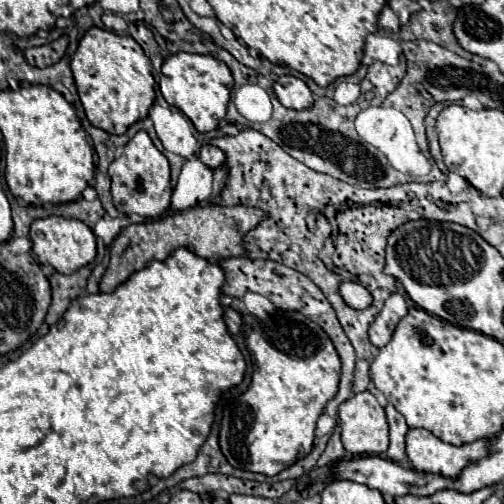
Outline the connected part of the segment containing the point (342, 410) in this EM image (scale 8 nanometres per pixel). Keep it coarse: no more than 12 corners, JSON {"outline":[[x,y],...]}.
{"outline":[[370,391],[338,407],[352,455],[388,449],[384,407]]}

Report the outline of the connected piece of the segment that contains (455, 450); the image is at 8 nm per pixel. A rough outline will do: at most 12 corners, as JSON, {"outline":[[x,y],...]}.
{"outline":[[426,429],[406,433],[418,471],[456,477],[488,455],[490,439],[456,447]]}

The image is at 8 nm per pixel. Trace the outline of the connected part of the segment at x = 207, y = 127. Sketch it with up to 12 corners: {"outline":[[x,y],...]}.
{"outline":[[172,55],[166,103],[200,133],[226,115],[234,79],[210,55]]}

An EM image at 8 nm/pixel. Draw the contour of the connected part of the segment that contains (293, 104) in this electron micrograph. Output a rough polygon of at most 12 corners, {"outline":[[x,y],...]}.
{"outline":[[278,77],[274,93],[284,107],[308,109],[314,103],[306,83]]}

